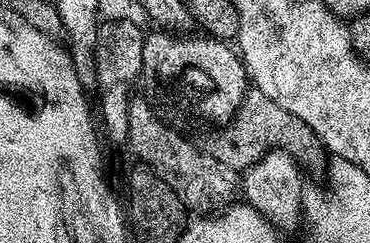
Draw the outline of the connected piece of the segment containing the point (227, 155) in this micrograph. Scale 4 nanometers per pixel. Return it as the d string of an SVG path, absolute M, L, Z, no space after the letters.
M256 89L248 90L234 119L216 131L219 132L212 137L209 152L213 157L231 165L240 173L257 161L261 161L261 157L265 157L265 153L276 149L288 151L295 160L303 165L315 163L322 155L322 159L325 155L318 136L309 125Z

